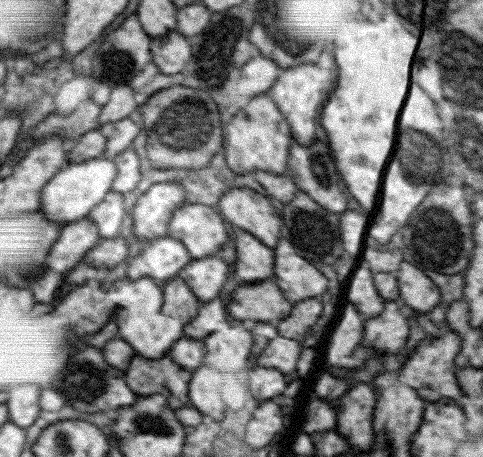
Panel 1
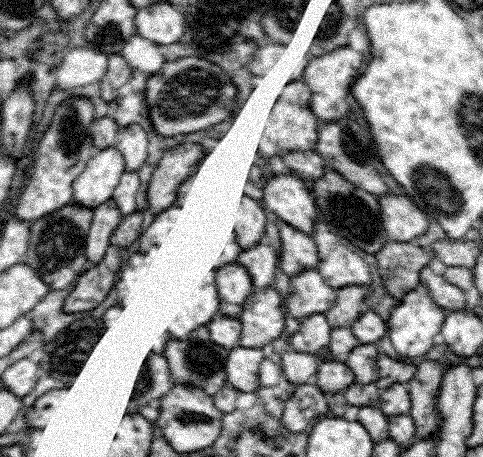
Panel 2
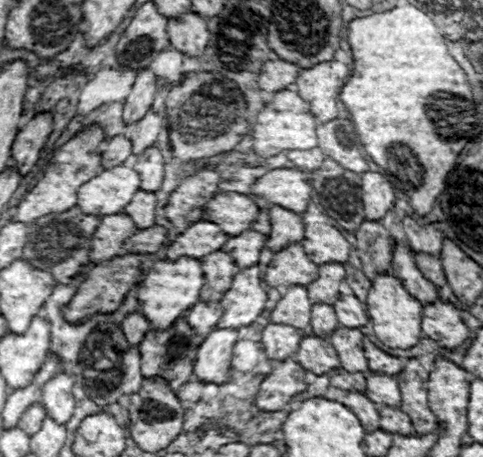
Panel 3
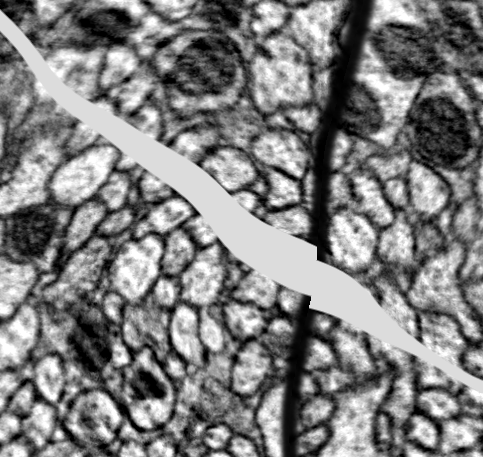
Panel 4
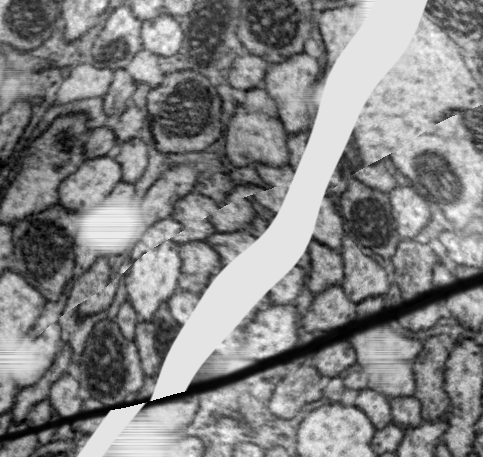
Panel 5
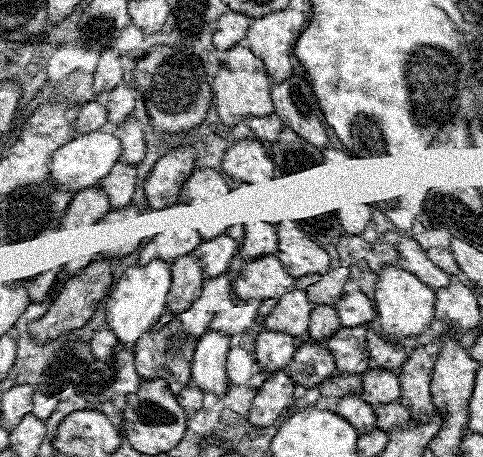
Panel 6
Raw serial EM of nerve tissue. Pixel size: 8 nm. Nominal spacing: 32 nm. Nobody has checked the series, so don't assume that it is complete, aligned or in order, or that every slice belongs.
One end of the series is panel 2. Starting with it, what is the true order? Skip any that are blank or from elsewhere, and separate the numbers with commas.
2, 5, 3, 6, 4, 1

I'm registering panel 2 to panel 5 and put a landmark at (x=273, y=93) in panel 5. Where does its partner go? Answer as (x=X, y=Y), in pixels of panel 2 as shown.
(x=311, y=83)

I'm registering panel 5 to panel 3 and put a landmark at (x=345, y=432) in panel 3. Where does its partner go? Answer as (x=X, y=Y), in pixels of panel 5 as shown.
(x=355, y=434)

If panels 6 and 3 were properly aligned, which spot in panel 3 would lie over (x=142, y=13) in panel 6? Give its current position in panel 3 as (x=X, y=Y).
(x=180, y=36)

